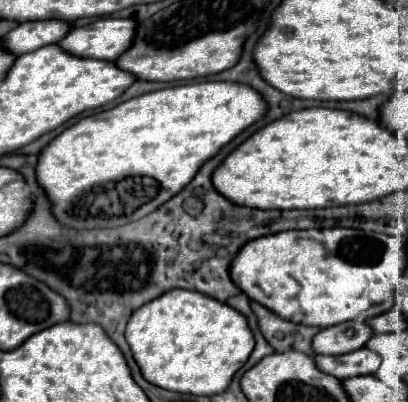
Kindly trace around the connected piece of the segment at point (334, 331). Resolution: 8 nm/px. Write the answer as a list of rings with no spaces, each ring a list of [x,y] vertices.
[[[343,322],[319,330],[313,338],[315,354],[345,354],[355,348],[363,348],[371,338],[371,326],[365,322]]]

